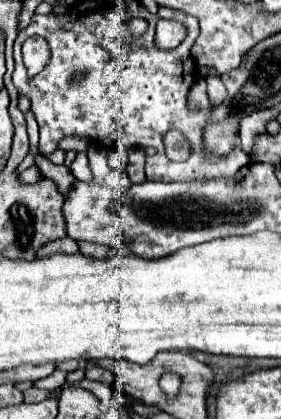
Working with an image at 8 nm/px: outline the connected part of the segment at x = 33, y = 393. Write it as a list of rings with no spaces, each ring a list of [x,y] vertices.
[[[28,388],[24,390],[24,402],[26,403],[38,403],[40,400],[46,400],[46,398],[52,398],[54,394],[50,390],[42,390],[42,388]]]

